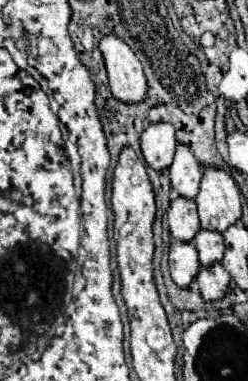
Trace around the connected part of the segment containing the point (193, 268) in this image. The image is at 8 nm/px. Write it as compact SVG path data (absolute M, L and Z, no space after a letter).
M173 241L169 245L169 269L171 269L173 281L179 287L189 287L189 283L199 271L197 249L193 247L193 243Z

